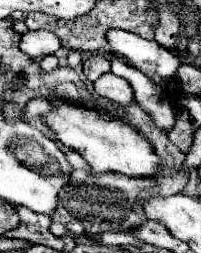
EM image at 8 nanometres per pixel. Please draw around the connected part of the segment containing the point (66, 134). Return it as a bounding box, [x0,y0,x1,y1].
[43,99,159,177]

